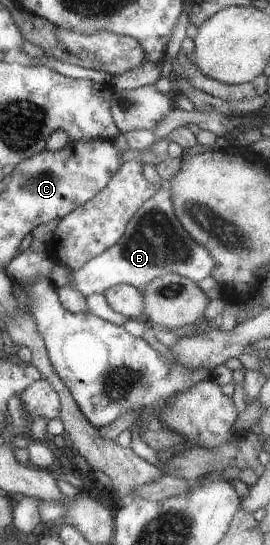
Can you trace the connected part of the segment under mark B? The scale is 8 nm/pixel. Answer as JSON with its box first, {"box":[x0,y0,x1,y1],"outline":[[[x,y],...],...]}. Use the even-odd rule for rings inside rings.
{"box":[70,180,216,298],"outline":[[[162,180],[160,188],[157,188],[131,215],[120,240],[116,240],[107,250],[94,256],[91,260],[85,262],[83,266],[71,272],[70,286],[85,298],[94,292],[102,293],[106,287],[113,285],[131,285],[137,288],[137,286],[143,286],[152,278],[165,273],[181,275],[183,278],[195,282],[209,277],[215,266],[216,264],[213,262],[211,255],[186,233],[177,217],[174,216],[171,187],[167,181]]]}

